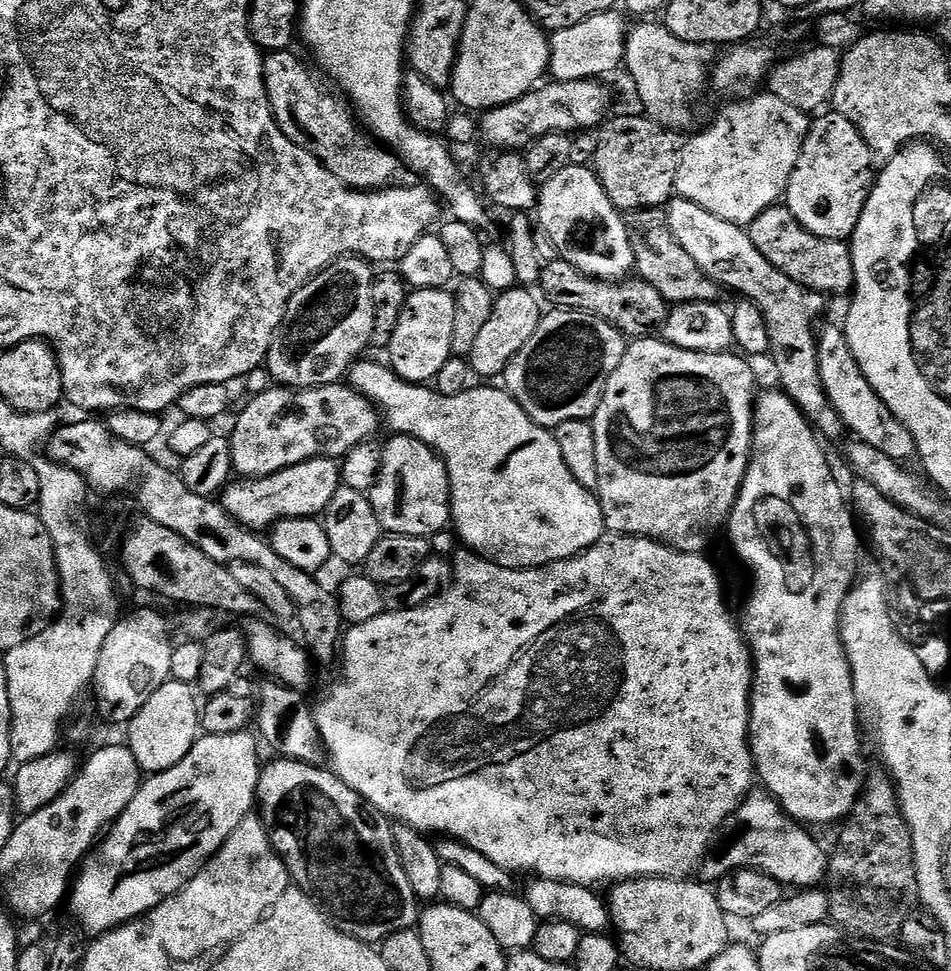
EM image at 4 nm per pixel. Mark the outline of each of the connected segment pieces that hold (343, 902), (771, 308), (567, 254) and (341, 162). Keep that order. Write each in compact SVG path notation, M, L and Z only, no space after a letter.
M276 758L273 764L265 763L263 765L260 781L256 787L256 799L258 801L259 815L264 821L264 827L268 830L268 840L272 843L272 849L278 853L280 859L283 860L284 865L288 868L288 873L292 875L292 881L308 895L310 900L317 904L319 911L323 915L325 912L326 915L333 916L333 918L328 918L335 921L341 932L345 932L348 936L353 936L361 945L372 944L372 946L376 946L390 934L398 934L398 930L417 927L422 908L416 899L414 890L410 890L410 881L406 879L406 874L402 871L402 862L398 862L393 821L389 820L387 816L383 816L381 812L376 811L375 808L371 808L365 800L358 799L356 793L351 792L338 779L335 772L324 766L304 764L301 760Z
M673 198L666 205L668 220L666 227L676 240L678 246L686 250L691 258L701 267L701 270L721 289L737 292L737 297L749 300L762 314L766 322L766 330L770 338L770 357L776 363L776 372L780 375L779 387L790 397L800 412L806 417L808 423L825 441L836 440L840 435L845 435L846 429L838 410L830 402L826 390L822 386L822 378L818 370L818 323L816 319L824 312L825 297L819 292L812 292L809 288L802 287L794 282L782 270L778 270L758 251L758 246L748 237L747 231L734 222L726 222L726 218L718 218L718 214L710 214L710 210L702 210L702 206L694 206L694 202Z
M573 162L566 170L554 174L550 182L539 185L539 212L539 227L550 234L564 264L574 266L578 272L596 280L623 280L635 269L633 237L628 234L628 228L620 217L623 216L621 209L610 202L591 167L583 168L579 162Z
M285 50L264 56L266 94L282 134L318 158L321 166L347 188L375 192L393 187L402 173L400 159L373 139L356 119L353 109L339 95L331 96L320 85L321 77L311 67L308 69L294 53Z

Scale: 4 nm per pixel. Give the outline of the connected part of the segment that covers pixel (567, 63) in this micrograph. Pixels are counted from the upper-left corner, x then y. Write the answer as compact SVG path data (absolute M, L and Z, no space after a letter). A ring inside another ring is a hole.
M616 10L599 12L574 26L551 33L548 42L548 72L553 81L578 82L579 80L604 78L607 72L612 72L616 67L624 64L624 47L628 41L630 24L627 24L618 13L619 11Z

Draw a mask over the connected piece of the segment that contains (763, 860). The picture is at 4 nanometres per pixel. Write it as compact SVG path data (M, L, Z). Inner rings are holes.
M768 791L749 792L734 813L735 824L736 833L728 849L721 856L709 855L700 865L698 876L703 883L715 886L731 872L743 868L758 870L788 890L815 889L825 883L830 872L830 856L826 848L824 852L823 846L808 833L811 831L805 825L787 816L780 803Z

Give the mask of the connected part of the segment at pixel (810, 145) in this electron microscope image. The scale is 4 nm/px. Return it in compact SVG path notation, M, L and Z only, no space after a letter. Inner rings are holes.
M835 110L825 111L809 123L802 154L798 158L798 166L794 166L794 174L790 174L786 207L790 210L790 214L794 214L794 218L798 218L801 226L810 230L810 234L823 240L847 241L858 226L858 218L862 218L862 210L866 206L868 195L872 192L874 183L872 167L874 167L872 151L870 146L866 146L854 122L850 122L850 118L842 118L842 114L838 114Z

